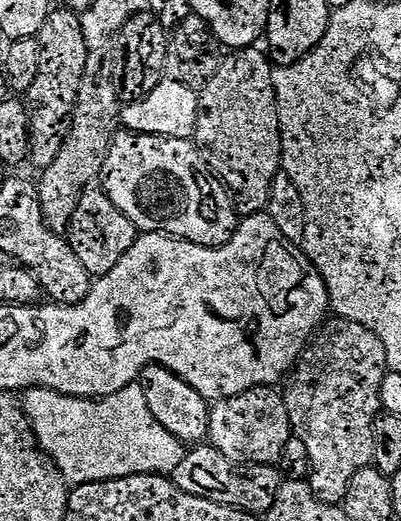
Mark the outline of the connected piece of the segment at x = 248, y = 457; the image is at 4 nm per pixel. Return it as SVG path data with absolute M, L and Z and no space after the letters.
M258 386L241 396L223 398L211 406L207 438L221 456L245 466L275 466L285 444L293 437L283 394L270 386Z

